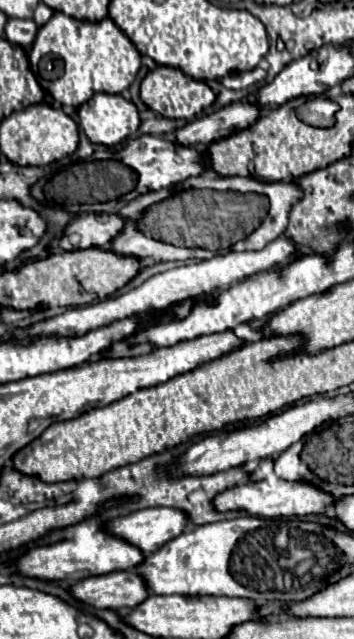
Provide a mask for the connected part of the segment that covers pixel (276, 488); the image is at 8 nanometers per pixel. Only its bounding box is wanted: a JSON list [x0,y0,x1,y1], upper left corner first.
[212,479,334,519]

